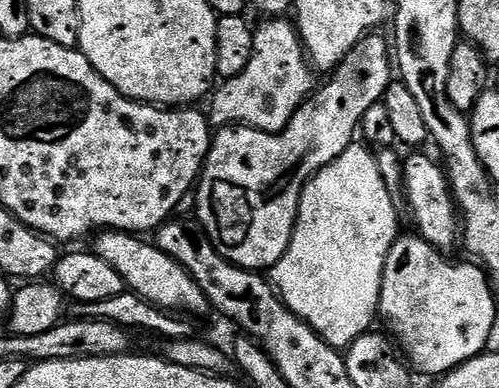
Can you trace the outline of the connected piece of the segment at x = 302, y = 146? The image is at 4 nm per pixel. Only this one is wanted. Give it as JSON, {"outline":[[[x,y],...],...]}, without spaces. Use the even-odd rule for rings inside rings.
{"outline":[[[369,34],[363,36],[360,41],[352,47],[350,54],[346,54],[346,58],[340,60],[339,66],[327,77],[328,84],[324,84],[315,89],[312,95],[301,104],[300,108],[292,115],[292,121],[289,122],[283,132],[264,132],[261,128],[249,128],[247,126],[229,126],[219,129],[213,135],[212,149],[208,152],[208,159],[204,161],[204,171],[201,172],[199,181],[194,189],[194,197],[196,196],[196,213],[195,219],[204,228],[204,233],[210,238],[210,242],[219,250],[231,264],[237,264],[239,268],[251,268],[253,270],[271,270],[274,265],[282,258],[282,254],[286,254],[286,250],[290,246],[290,238],[296,229],[296,215],[300,209],[300,199],[304,193],[304,187],[309,180],[320,172],[330,162],[334,162],[349,146],[357,139],[360,123],[366,114],[366,110],[370,110],[370,106],[381,103],[386,94],[386,90],[394,82],[394,52],[390,47],[390,40],[381,34]]]}

